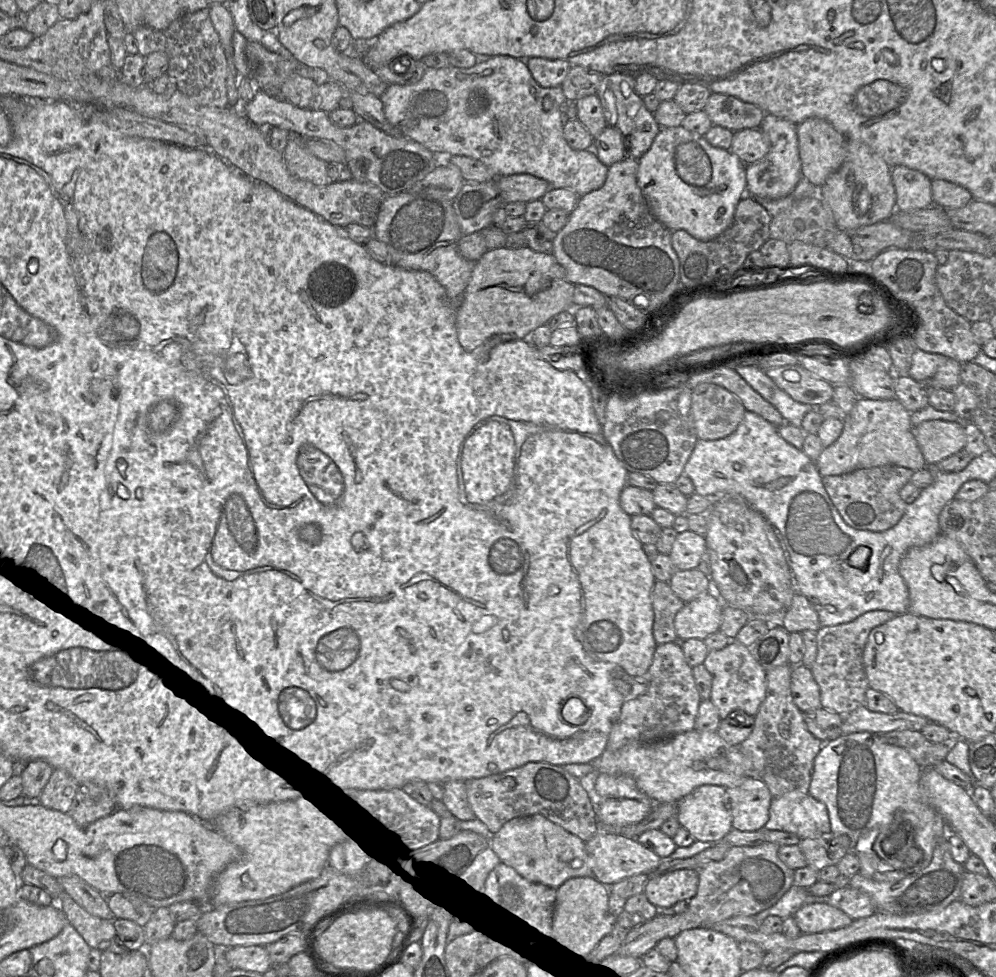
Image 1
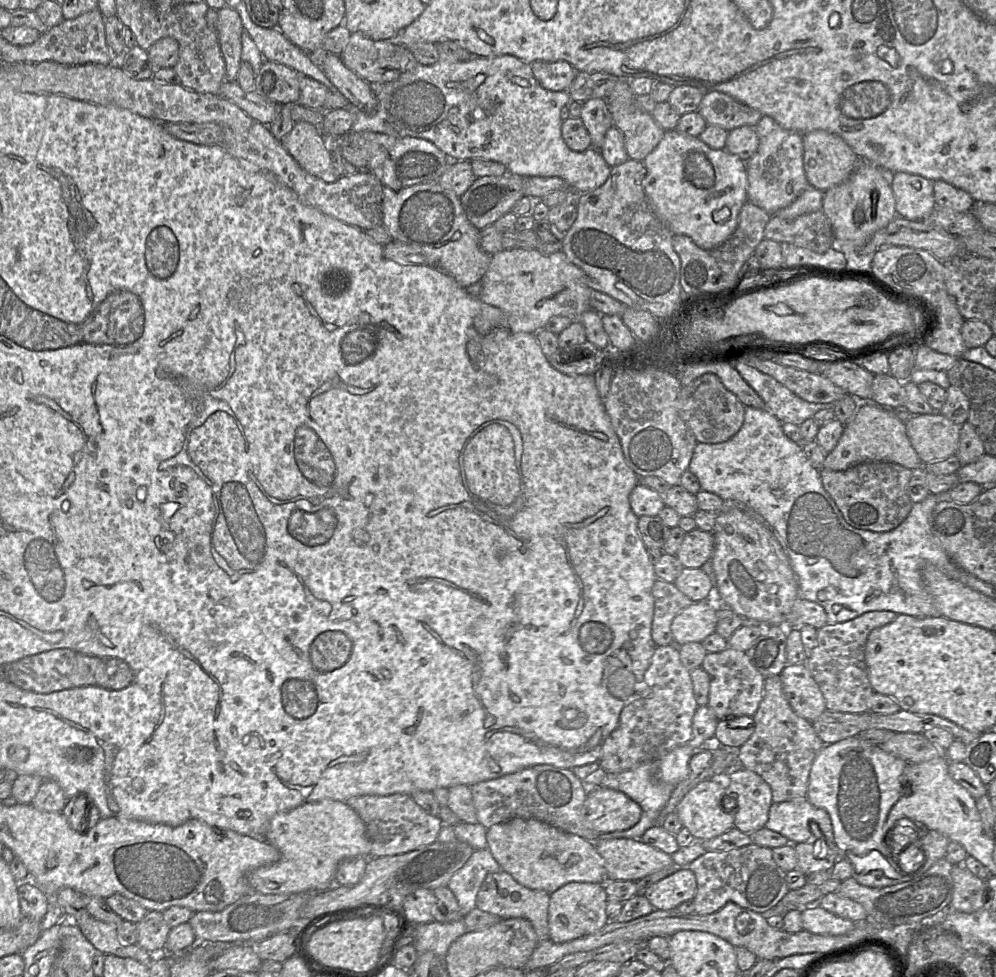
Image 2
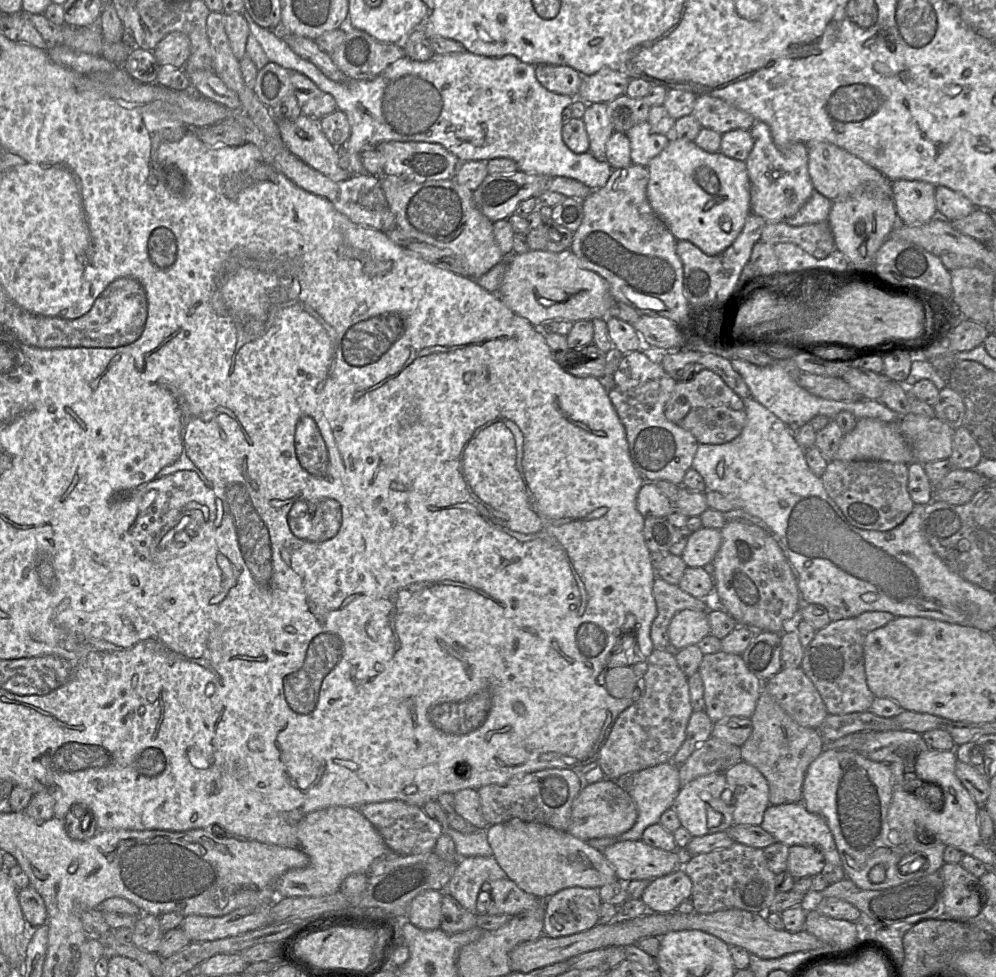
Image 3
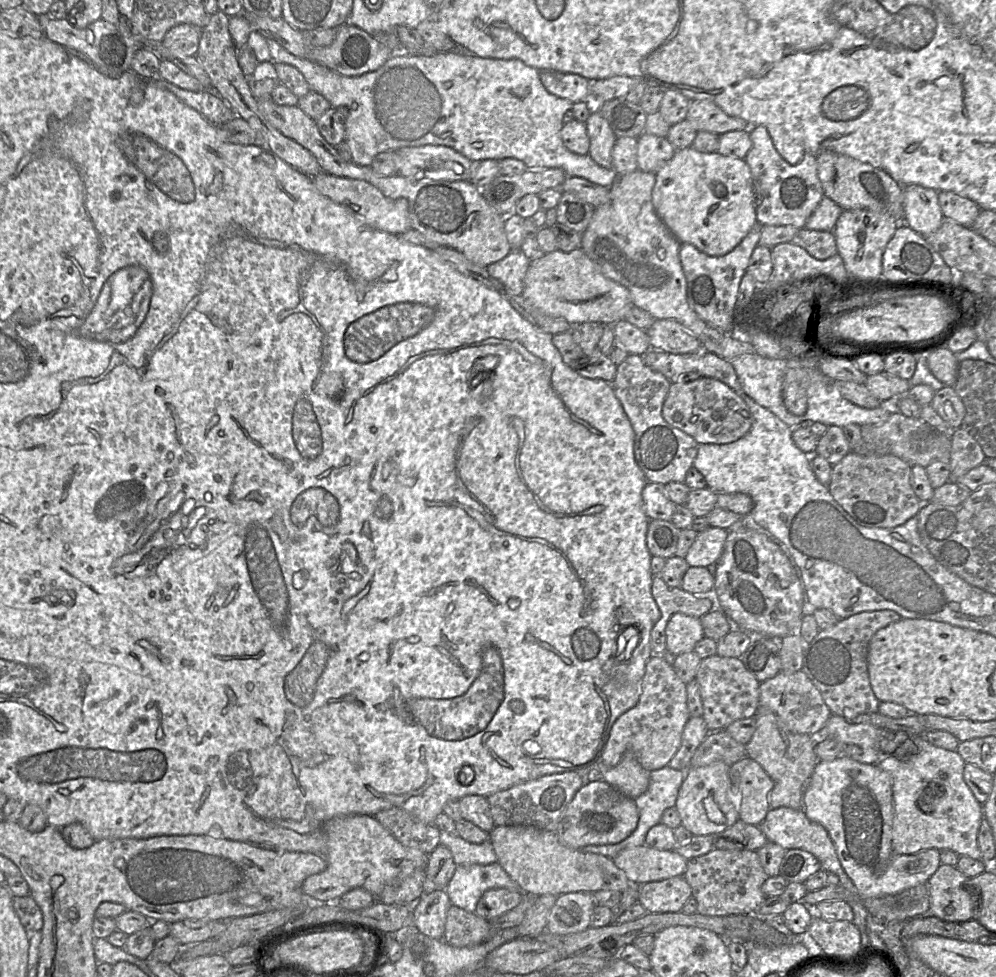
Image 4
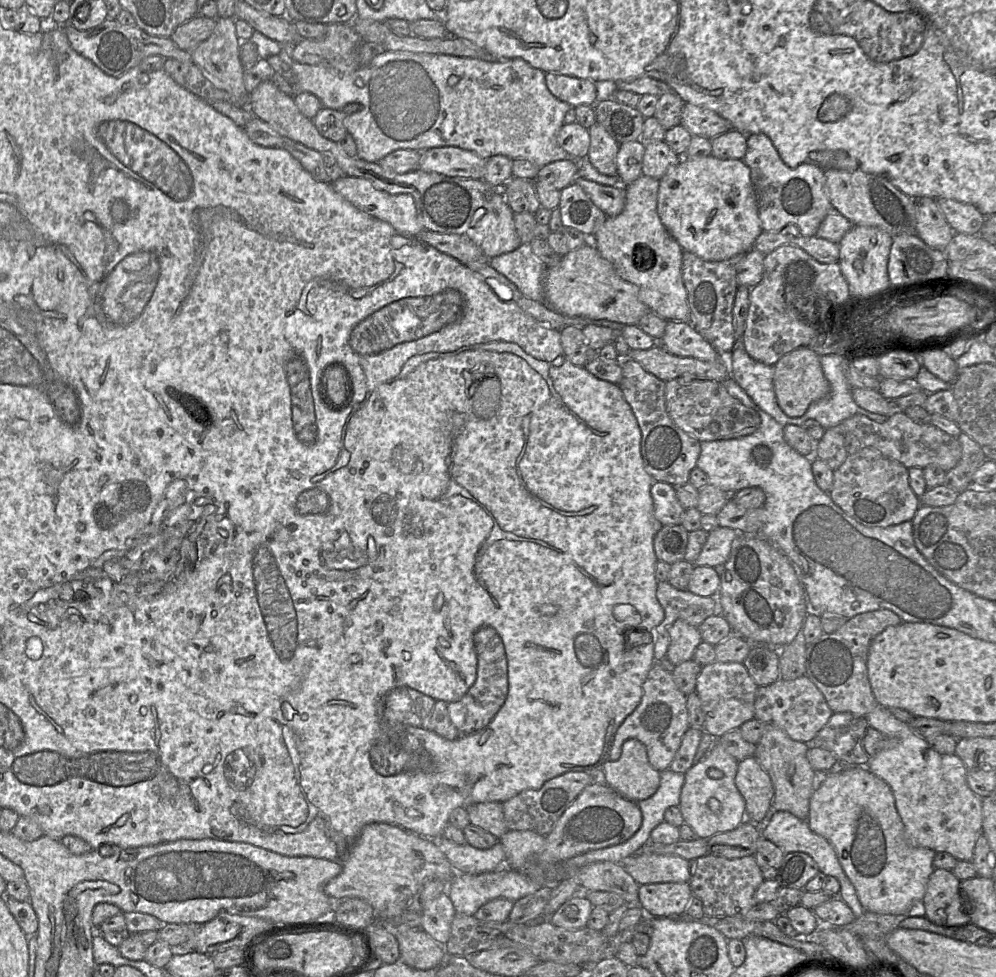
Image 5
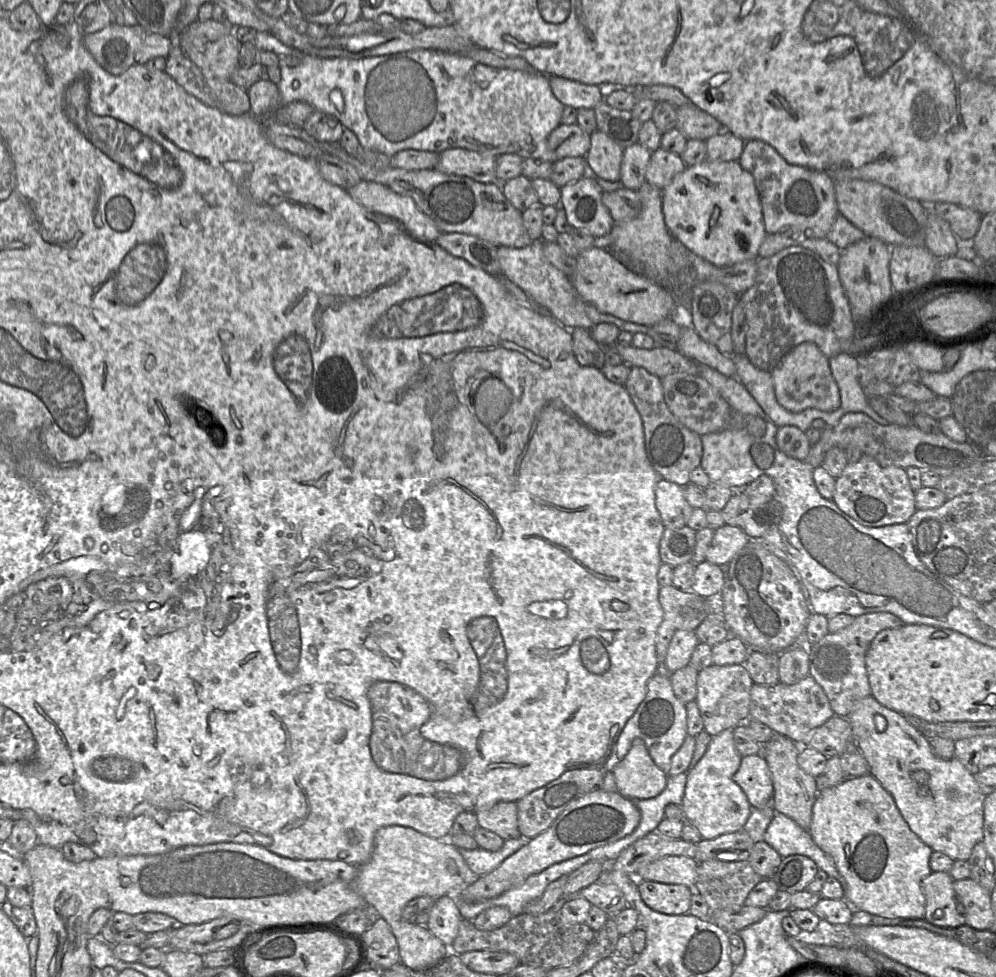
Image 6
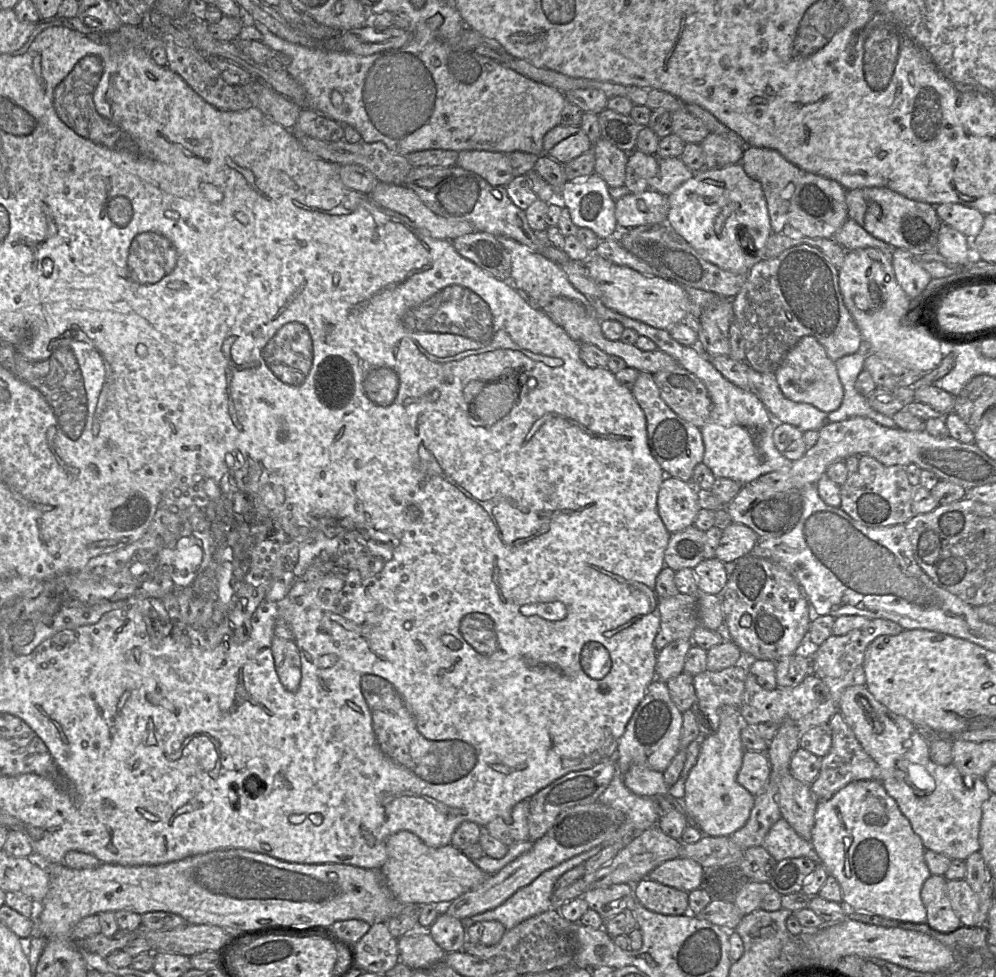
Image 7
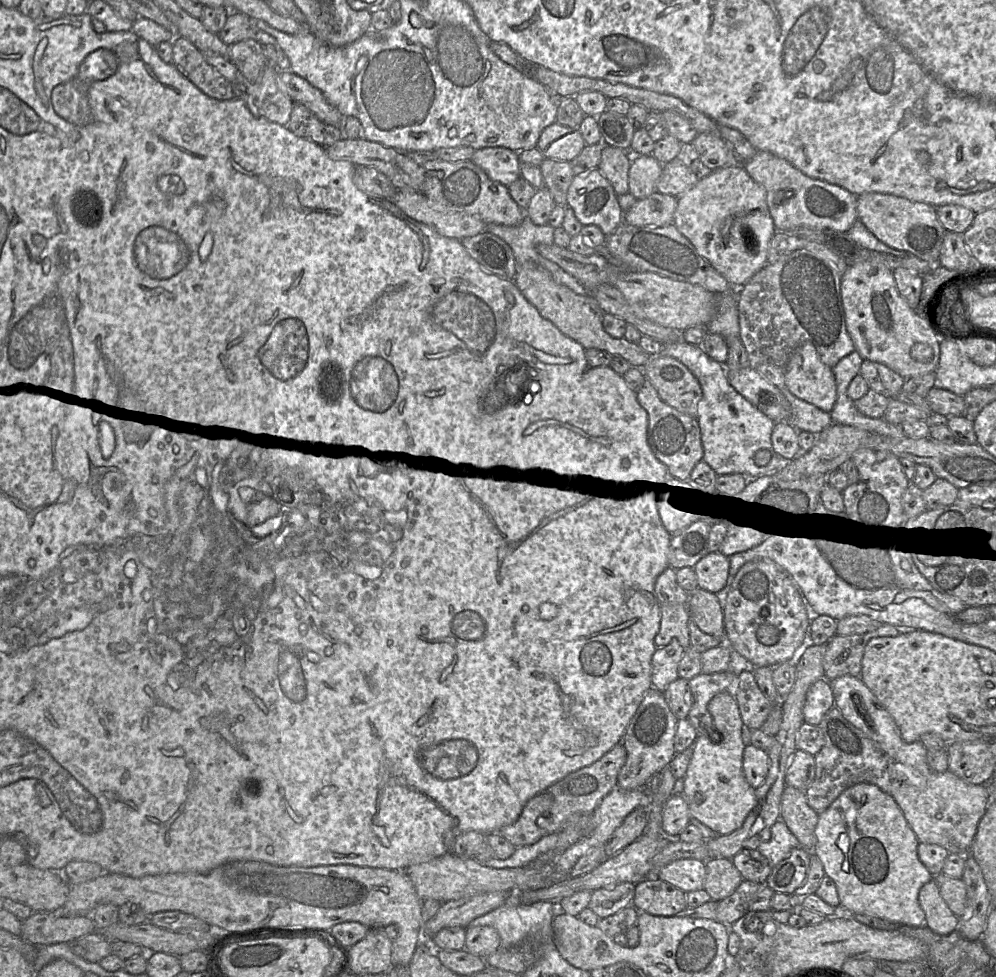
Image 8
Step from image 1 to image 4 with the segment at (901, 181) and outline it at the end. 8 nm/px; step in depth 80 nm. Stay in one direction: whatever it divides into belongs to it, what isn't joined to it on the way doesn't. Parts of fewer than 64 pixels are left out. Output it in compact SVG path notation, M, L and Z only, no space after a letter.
M918 184L903 186L903 189L903 223L922 236L928 236L934 233L941 226L945 219L938 202L938 191Z

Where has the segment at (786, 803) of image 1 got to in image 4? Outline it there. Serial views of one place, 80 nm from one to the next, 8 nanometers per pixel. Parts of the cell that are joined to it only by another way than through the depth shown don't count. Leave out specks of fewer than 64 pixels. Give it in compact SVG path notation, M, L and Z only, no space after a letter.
M788 807L770 809L759 827L768 841L779 844L785 850L801 849L813 854L821 863L823 870L835 873L844 888L852 895L858 895L856 886L839 861L835 846L827 830L822 825L809 820L803 809L792 809Z

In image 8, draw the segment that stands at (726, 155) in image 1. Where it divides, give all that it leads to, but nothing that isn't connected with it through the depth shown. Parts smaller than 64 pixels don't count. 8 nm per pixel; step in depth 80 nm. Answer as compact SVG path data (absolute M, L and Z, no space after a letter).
M740 164L701 174L693 188L677 197L672 224L733 287L742 287L768 263L770 241L777 232L769 211L765 188L754 181Z

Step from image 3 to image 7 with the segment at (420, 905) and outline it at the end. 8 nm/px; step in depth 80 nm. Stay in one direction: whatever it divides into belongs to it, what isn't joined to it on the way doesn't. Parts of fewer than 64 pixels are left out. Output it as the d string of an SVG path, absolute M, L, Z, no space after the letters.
M443 911L429 927L428 933L446 953L462 950L467 941L465 923Z

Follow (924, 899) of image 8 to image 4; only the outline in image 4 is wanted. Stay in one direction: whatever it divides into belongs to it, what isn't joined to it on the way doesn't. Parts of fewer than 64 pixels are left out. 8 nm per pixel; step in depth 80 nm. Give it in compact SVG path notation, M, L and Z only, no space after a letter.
M941 864L926 883L930 896L929 914L948 922L976 919L977 893L968 880L955 866Z

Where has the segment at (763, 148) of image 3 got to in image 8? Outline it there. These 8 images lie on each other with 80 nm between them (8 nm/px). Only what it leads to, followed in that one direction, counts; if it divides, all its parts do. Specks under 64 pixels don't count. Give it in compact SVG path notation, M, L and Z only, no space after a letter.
M757 151L743 166L752 179L765 188L777 232L795 231L800 227L848 232L858 220L858 196L841 186L804 174L783 158L767 151Z

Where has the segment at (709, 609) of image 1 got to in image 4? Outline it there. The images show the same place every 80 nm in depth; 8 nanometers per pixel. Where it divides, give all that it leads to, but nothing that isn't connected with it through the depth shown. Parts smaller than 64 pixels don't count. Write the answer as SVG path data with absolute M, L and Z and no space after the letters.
M675 613L666 626L666 650L674 656L693 651L703 637L704 630L699 618Z

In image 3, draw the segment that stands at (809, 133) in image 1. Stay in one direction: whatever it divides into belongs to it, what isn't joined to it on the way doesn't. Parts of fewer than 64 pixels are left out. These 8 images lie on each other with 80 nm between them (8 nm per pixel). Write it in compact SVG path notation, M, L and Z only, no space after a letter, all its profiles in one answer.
M829 142L805 143L808 145L808 172L816 191L832 200L867 195L876 199L893 197L892 181L860 158Z

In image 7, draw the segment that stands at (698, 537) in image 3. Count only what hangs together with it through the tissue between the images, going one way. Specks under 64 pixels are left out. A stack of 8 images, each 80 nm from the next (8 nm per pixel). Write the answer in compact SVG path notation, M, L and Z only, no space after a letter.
M732 522L722 530L715 557L723 563L736 561L750 553L758 541L759 537L752 529Z

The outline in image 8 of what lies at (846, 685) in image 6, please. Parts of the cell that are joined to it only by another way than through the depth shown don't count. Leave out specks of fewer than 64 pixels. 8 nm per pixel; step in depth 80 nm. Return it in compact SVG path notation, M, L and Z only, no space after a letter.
M882 624L865 634L835 635L826 643L823 659L824 679L832 681L850 675L861 678L865 646L876 637L895 637L900 629L891 624Z

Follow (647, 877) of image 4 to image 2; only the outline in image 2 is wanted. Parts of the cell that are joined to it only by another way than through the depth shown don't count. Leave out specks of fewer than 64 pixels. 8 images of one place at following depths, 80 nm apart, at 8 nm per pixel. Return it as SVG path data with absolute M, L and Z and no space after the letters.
M612 838L594 843L604 861L607 880L637 881L674 863L670 854L640 839Z

